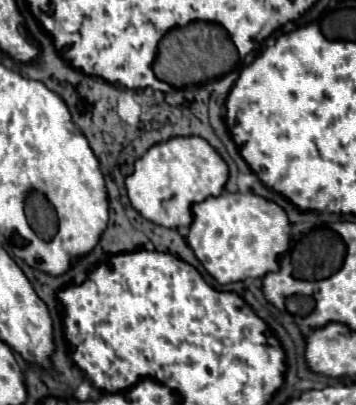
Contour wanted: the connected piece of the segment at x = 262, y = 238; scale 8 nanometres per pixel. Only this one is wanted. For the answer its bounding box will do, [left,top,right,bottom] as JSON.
[187,192,291,284]

